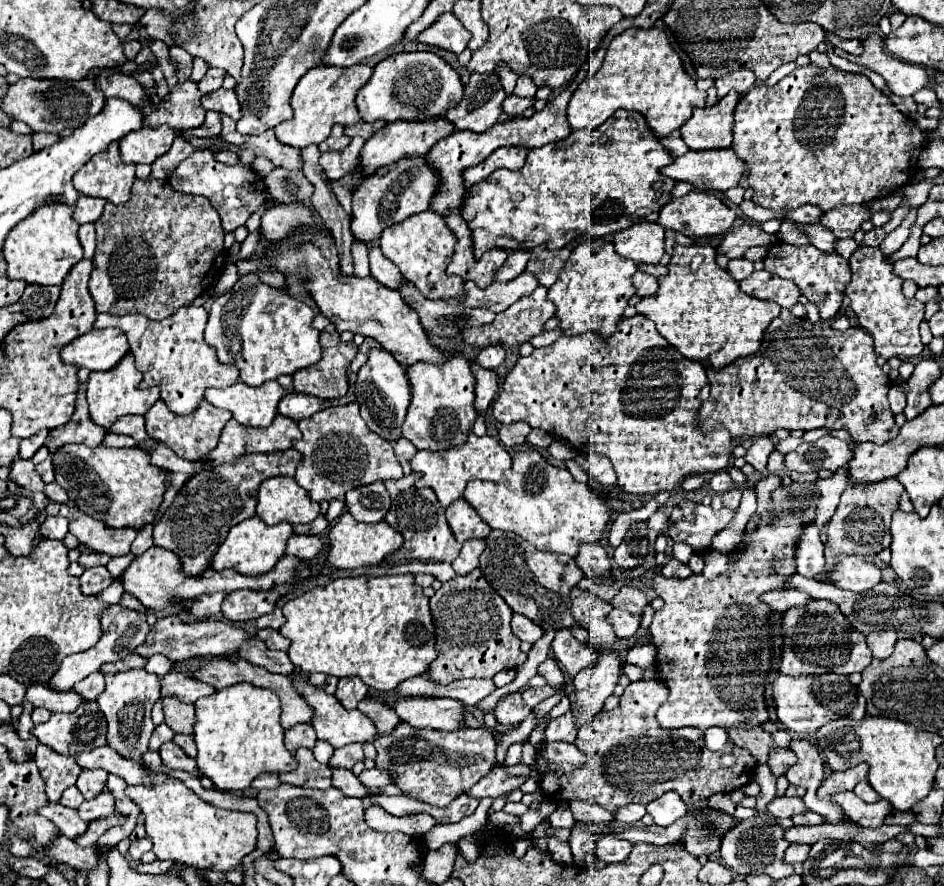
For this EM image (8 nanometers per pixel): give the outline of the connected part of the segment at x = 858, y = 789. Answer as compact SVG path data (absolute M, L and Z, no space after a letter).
M867 780L859 782L859 784L853 788L853 792L855 792L861 800L865 800L865 802L875 802L875 800L879 800L879 794L875 794L875 790L869 786Z

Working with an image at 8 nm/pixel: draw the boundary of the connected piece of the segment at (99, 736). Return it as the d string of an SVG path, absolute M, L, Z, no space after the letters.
M85 700L79 704L75 712L61 712L61 714L51 714L51 718L39 726L33 728L33 736L49 746L51 750L67 756L79 754L79 750L91 750L97 746L105 746L105 734L107 734L107 722L103 718L103 712L99 710L97 702Z

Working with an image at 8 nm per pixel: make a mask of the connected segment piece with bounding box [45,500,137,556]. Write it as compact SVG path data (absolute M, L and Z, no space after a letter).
M47 500L45 512L65 516L69 520L69 532L77 536L81 544L87 544L95 552L105 552L111 556L127 554L137 534L133 528L107 528L105 522L99 522L83 514L79 508L69 504L59 504L53 500Z

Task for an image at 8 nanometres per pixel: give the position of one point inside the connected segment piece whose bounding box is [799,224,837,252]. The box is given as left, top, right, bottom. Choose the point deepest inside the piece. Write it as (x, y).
(822, 238)

